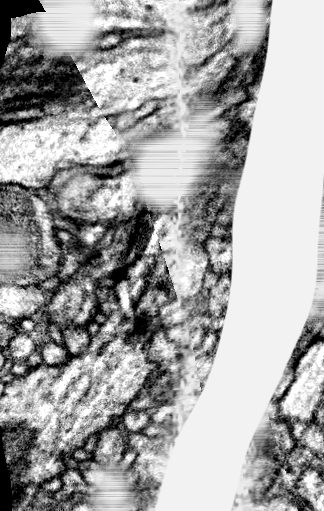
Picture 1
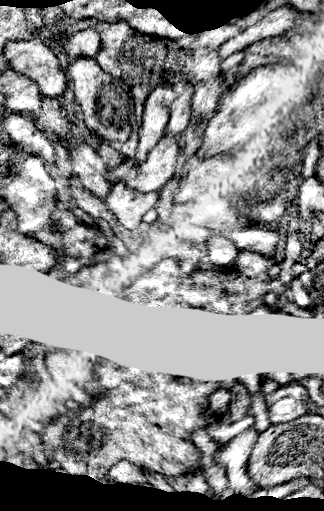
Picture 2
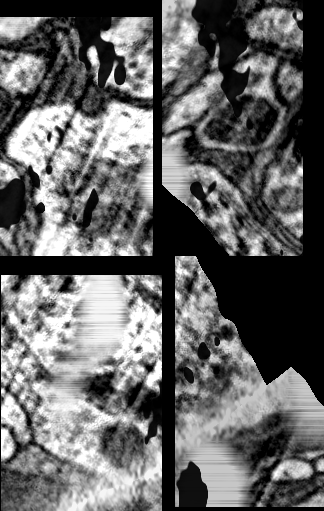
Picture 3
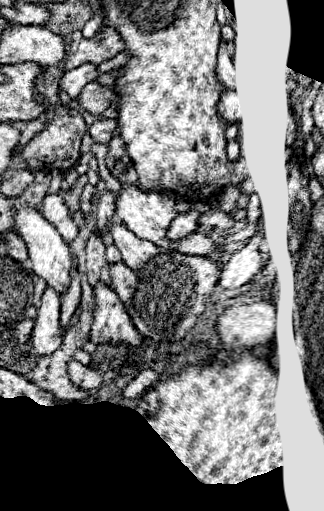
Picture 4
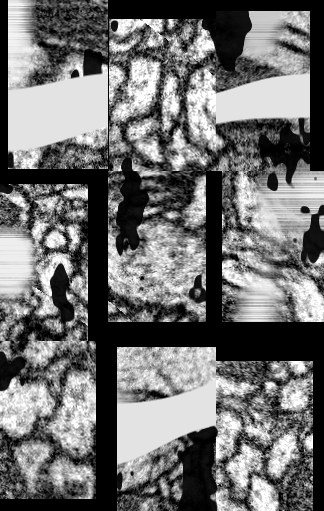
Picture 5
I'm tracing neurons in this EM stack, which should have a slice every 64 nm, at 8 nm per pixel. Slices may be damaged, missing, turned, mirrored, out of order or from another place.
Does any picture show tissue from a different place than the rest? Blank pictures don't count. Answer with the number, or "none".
3

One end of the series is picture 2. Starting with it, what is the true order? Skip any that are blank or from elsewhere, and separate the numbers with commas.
2, 5, 4, 1

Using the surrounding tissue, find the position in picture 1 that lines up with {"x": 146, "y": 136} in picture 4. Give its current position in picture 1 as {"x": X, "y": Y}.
{"x": 121, "y": 383}

